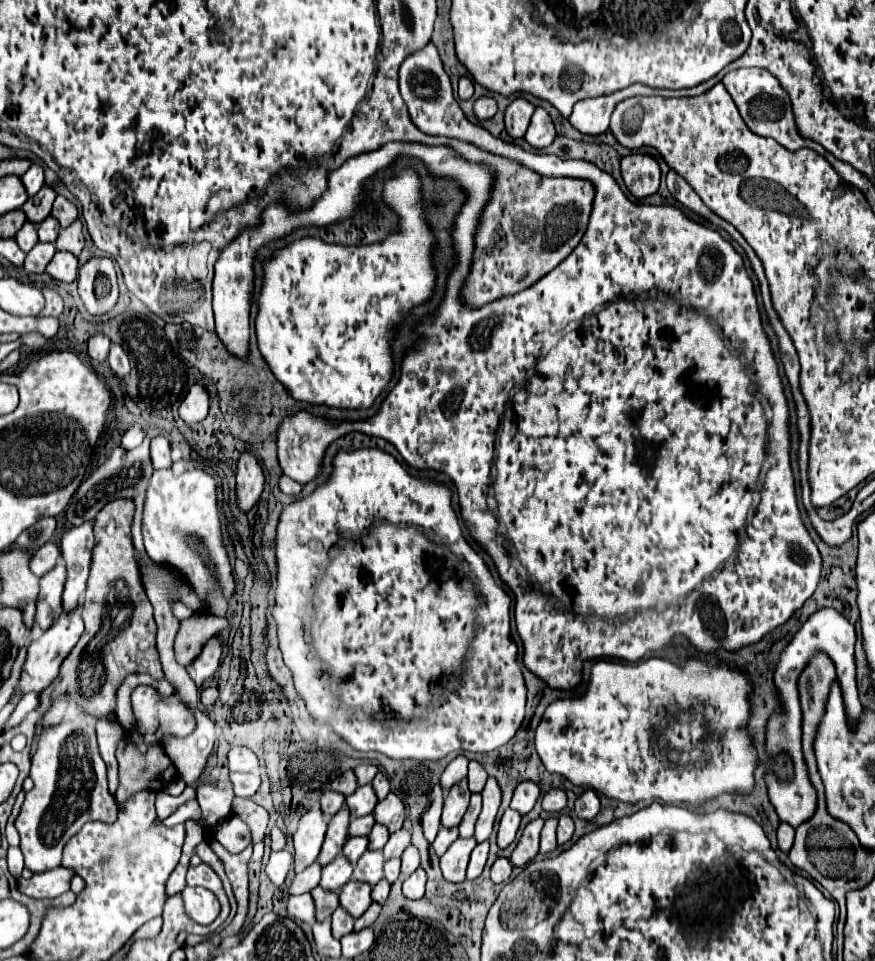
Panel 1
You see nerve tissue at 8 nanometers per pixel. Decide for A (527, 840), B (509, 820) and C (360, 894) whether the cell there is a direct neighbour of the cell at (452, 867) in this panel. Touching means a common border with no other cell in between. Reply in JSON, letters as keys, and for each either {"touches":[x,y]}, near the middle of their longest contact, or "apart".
{"A":"apart","B":"apart","C":"apart"}

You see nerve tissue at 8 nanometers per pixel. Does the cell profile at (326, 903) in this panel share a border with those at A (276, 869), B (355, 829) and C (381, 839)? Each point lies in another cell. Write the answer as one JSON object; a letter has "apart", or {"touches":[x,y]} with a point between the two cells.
{"A":"apart","B":"apart","C":"apart"}

